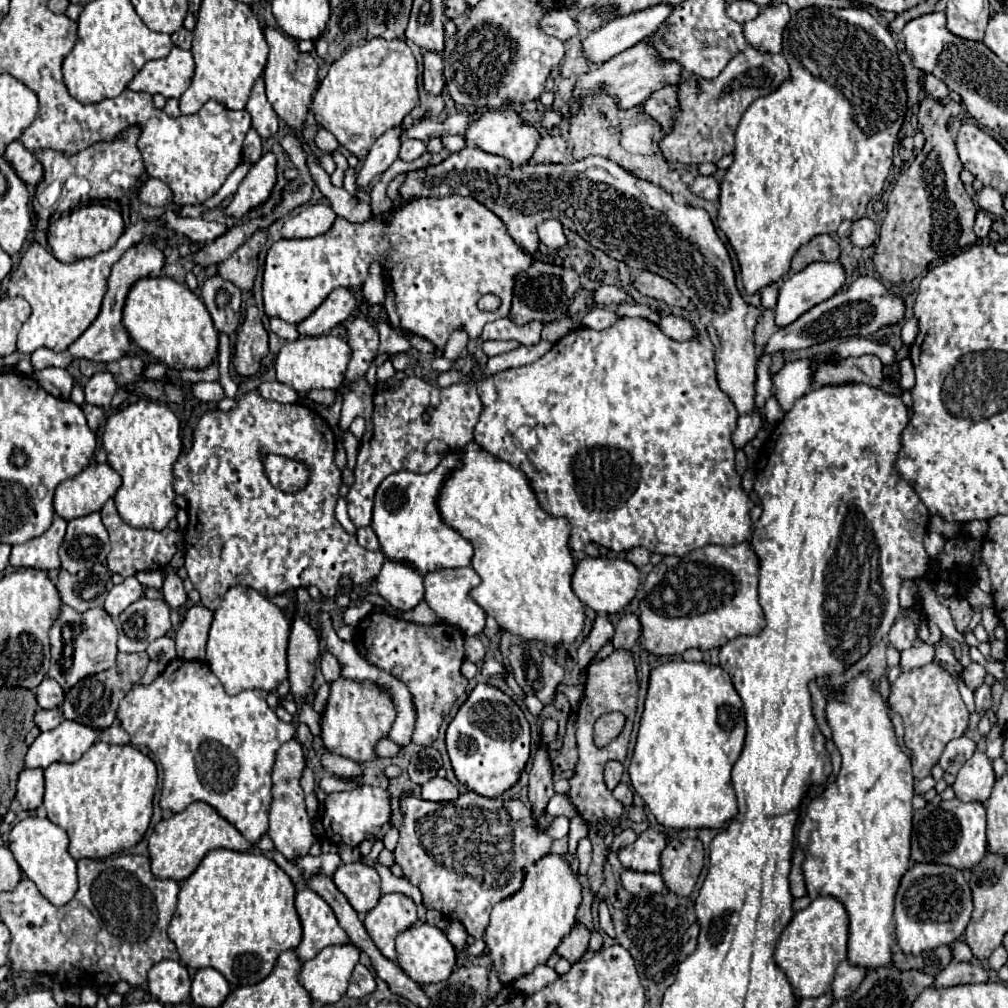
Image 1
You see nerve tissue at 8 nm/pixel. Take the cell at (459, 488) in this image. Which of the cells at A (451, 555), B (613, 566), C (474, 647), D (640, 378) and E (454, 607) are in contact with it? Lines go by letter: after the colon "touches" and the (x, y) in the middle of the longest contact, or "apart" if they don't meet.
A: touches (442, 517)
B: touches (572, 587)
C: apart
D: touches (530, 488)
E: touches (474, 587)

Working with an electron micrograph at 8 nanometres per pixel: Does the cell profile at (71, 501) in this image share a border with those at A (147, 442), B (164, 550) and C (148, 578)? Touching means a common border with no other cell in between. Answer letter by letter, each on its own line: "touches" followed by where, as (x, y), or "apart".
A: touches (118, 474)
B: touches (104, 503)
C: apart

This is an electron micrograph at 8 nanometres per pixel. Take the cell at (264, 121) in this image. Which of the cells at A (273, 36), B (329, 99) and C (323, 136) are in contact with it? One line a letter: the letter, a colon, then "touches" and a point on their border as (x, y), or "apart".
A: touches (268, 99)
B: apart
C: apart

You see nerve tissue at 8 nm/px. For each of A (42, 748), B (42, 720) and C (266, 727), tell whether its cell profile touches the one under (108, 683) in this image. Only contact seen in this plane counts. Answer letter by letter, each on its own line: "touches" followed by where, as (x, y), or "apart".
A: touches (83, 724)
B: touches (62, 712)
C: touches (122, 698)

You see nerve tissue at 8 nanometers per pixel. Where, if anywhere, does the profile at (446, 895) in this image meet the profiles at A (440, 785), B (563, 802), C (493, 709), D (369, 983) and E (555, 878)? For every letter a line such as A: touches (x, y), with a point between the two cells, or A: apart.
A: touches (439, 801)
B: touches (563, 815)
C: touches (483, 795)
D: apart
E: touches (512, 894)

